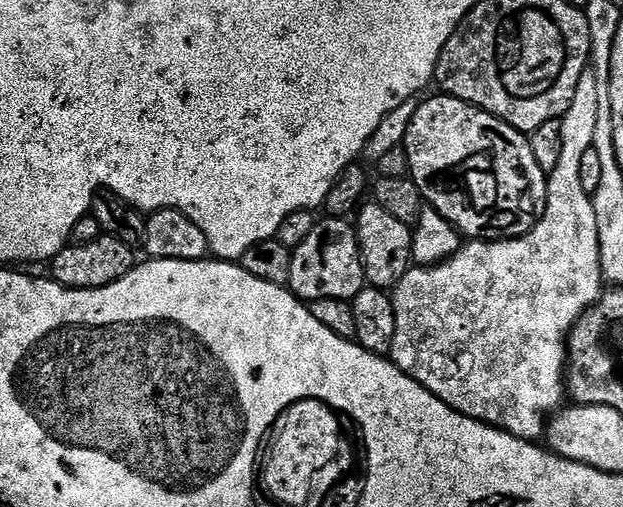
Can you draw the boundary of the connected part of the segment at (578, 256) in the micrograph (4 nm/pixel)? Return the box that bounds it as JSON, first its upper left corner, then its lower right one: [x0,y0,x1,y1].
[389,70,604,441]

